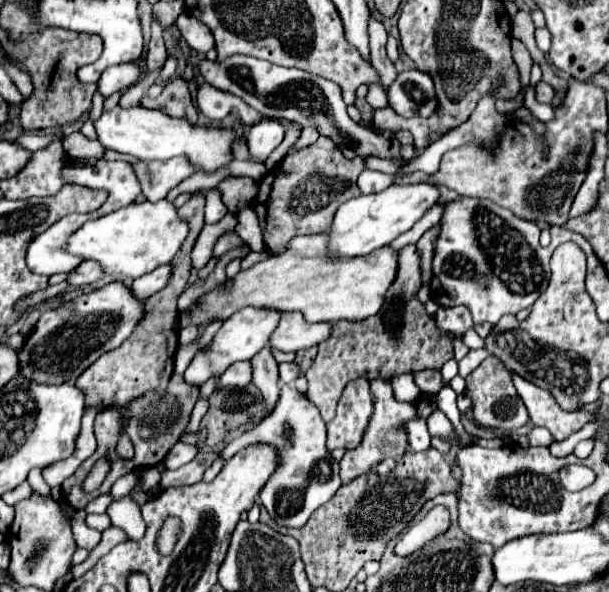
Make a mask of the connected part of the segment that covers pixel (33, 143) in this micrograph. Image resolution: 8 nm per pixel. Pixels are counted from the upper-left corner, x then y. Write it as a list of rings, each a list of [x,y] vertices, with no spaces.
[[[26,133],[22,135],[20,139],[16,139],[16,143],[24,145],[24,149],[28,151],[38,151],[38,149],[44,149],[46,145],[50,145],[52,141],[60,141],[62,139],[62,133]]]

